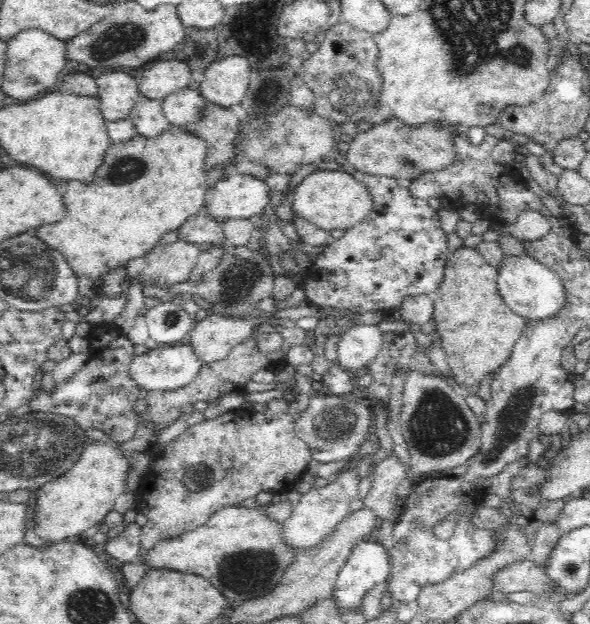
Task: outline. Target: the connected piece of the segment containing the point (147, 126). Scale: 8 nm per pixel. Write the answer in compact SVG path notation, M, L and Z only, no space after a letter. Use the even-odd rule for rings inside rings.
M143 95L132 108L129 118L135 125L137 135L146 139L162 135L171 124L163 112L163 100L146 99Z

